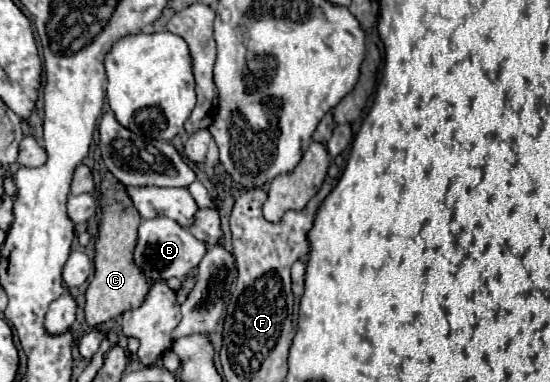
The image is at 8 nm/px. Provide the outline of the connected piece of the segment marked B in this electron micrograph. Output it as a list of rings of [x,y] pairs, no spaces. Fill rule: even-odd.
[[[156,216],[140,222],[138,228],[138,242],[134,248],[134,264],[144,272],[146,278],[152,282],[162,282],[168,278],[186,278],[186,272],[190,268],[196,268],[206,252],[206,246],[194,238],[184,226],[178,222],[166,218],[166,216]]]

